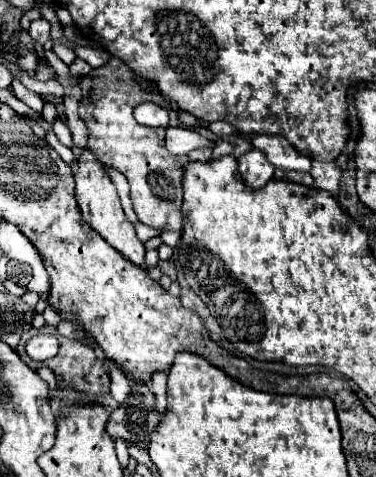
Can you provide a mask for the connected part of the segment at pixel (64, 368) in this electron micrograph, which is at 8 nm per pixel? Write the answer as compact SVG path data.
M59 336L59 352L57 356L45 360L45 362L33 362L27 352L21 352L23 360L31 364L33 368L49 366L57 376L63 376L67 382L71 382L77 390L89 392L89 394L105 394L109 390L109 376L103 368L103 362L93 354L93 350L79 340L71 340L65 336Z

